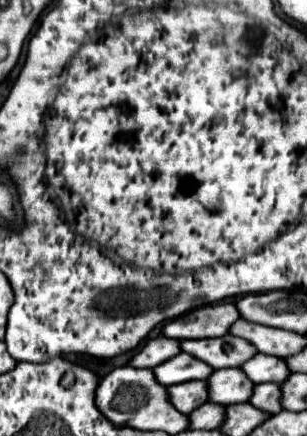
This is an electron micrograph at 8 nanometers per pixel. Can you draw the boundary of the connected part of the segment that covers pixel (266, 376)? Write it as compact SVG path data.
M257 353L253 359L249 359L243 367L245 375L249 375L249 379L253 383L265 383L265 381L275 381L281 383L283 379L287 379L291 375L285 359L281 357L271 357L271 355L263 355Z

